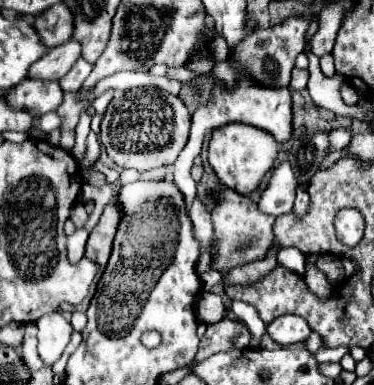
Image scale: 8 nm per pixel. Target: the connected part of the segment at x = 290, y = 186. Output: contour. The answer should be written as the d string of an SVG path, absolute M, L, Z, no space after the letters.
M282 161L274 167L270 181L260 191L258 209L266 215L284 215L290 213L296 199L296 177L288 161Z

